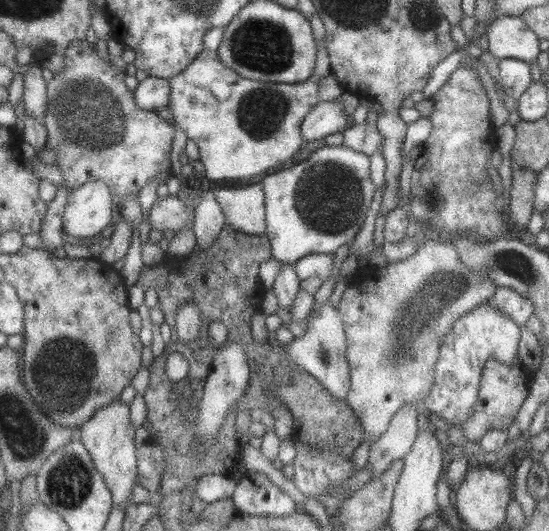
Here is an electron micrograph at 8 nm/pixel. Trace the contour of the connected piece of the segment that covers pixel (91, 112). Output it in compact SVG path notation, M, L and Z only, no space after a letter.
M79 40L74 44L70 45L69 51L64 53L64 70L62 72L57 72L55 79L52 79L49 84L49 107L46 111L46 126L48 127L50 133L50 147L56 149L57 159L56 164L62 169L62 175L68 185L72 187L73 190L83 187L86 183L91 181L107 181L110 185L111 191L114 195L114 202L116 203L119 210L123 209L125 205L125 199L129 195L135 195L138 197L139 193L151 183L154 179L157 179L159 175L164 175L164 173L173 173L171 167L173 163L170 162L171 151L173 151L173 141L175 141L175 135L177 135L177 129L173 127L171 122L166 121L158 115L158 111L151 111L139 107L138 101L136 100L135 92L127 85L127 72L124 71L121 64L113 64L110 61L105 61L101 55L99 55L99 49L93 43L87 40Z

